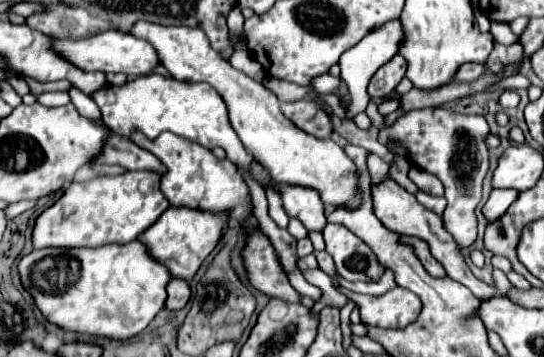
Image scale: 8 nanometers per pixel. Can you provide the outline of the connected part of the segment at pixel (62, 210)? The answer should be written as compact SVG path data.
M149 170L123 172L117 176L95 176L87 182L71 182L61 200L37 218L33 248L95 248L135 240L169 208L169 200L163 196L159 184L161 176Z

